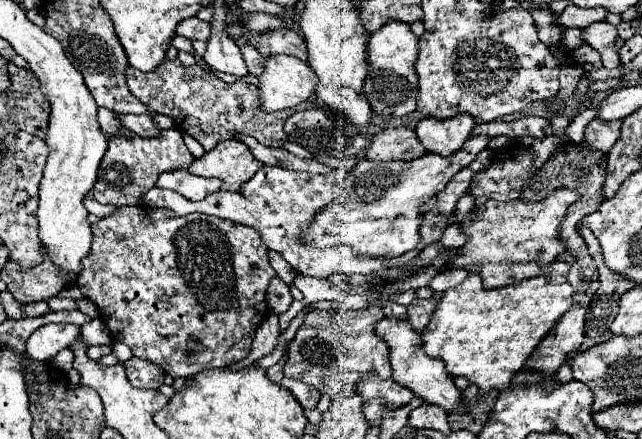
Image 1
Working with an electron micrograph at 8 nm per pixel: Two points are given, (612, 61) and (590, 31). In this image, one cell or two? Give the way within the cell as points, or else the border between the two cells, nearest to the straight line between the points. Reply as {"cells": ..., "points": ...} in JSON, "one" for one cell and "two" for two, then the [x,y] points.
{"cells":"one","points":[[601,46]]}

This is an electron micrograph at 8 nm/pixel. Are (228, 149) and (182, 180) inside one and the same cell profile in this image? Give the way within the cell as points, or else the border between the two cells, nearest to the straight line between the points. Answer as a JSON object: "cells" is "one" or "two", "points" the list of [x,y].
{"cells":"two","points":[[187,169],[189,172],[191,172],[191,174],[194,174],[195,176],[220,178],[223,181],[223,185],[221,186],[222,189]]}

